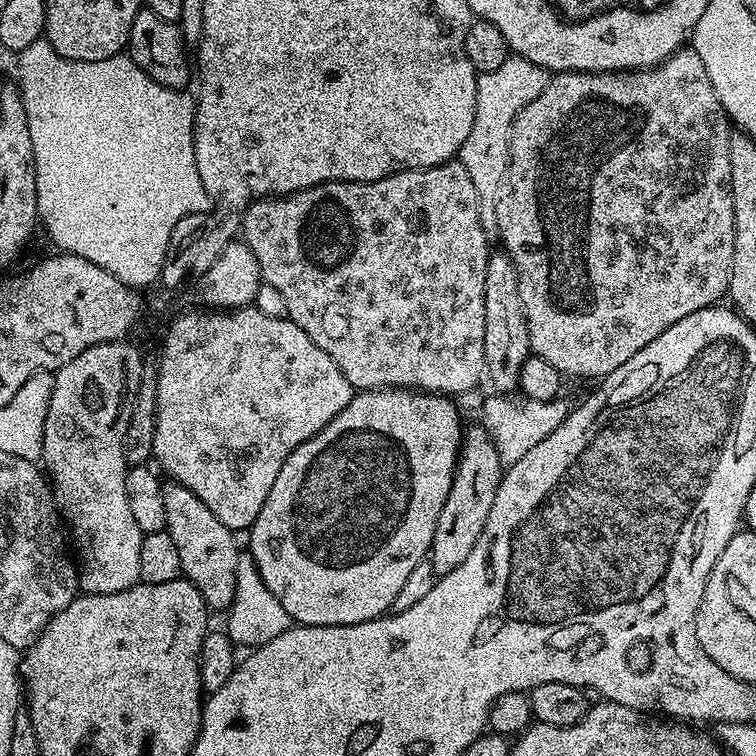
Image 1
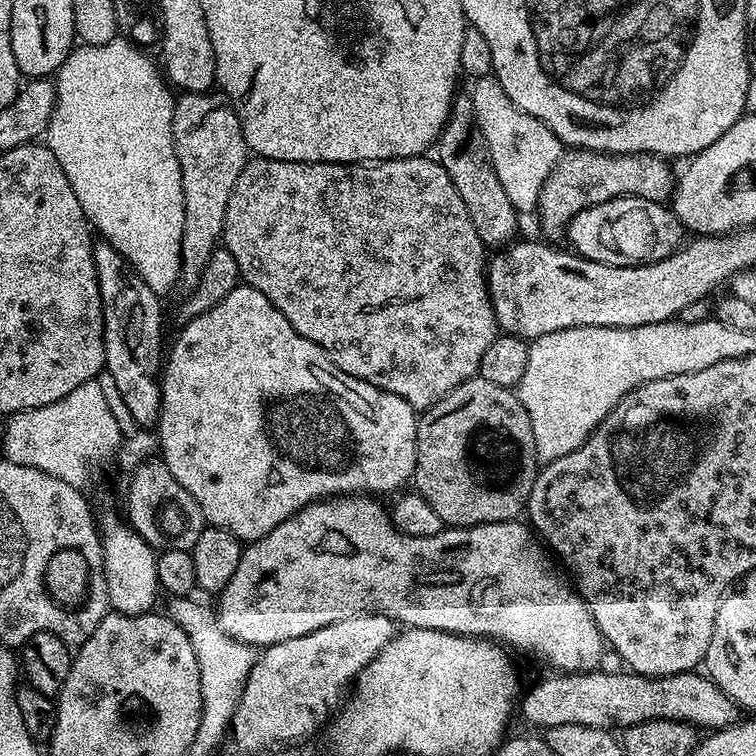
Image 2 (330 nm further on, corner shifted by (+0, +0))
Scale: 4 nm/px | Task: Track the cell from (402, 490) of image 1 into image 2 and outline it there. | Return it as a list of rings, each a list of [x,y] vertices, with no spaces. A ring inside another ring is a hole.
[[[345,494],[317,500],[307,504],[290,518],[286,518],[286,522],[274,526],[270,534],[251,541],[240,553],[238,570],[234,570],[234,578],[230,578],[230,582],[226,582],[226,586],[218,593],[220,600],[218,615],[222,630],[226,630],[226,634],[230,634],[234,639],[247,644],[267,646],[286,642],[290,638],[302,638],[302,634],[314,634],[314,630],[322,630],[322,626],[330,626],[330,622],[342,622],[342,618],[354,618],[367,612],[376,612],[380,616],[388,616],[404,628],[425,628],[452,632],[455,636],[491,638],[509,649],[517,648],[520,652],[529,652],[534,659],[549,664],[552,667],[549,669],[559,670],[561,673],[591,672],[601,667],[600,659],[603,658],[604,652],[606,653],[606,641],[594,622],[588,603],[580,597],[580,593],[571,583],[564,584],[563,578],[552,569],[550,561],[544,560],[545,549],[527,523],[513,519],[480,524],[474,528],[476,548],[464,548],[466,532],[465,529],[458,527],[445,527],[443,532],[434,534],[430,538],[414,538],[402,534],[392,525],[389,509],[385,505],[383,508],[376,500],[379,499],[368,494]]]

